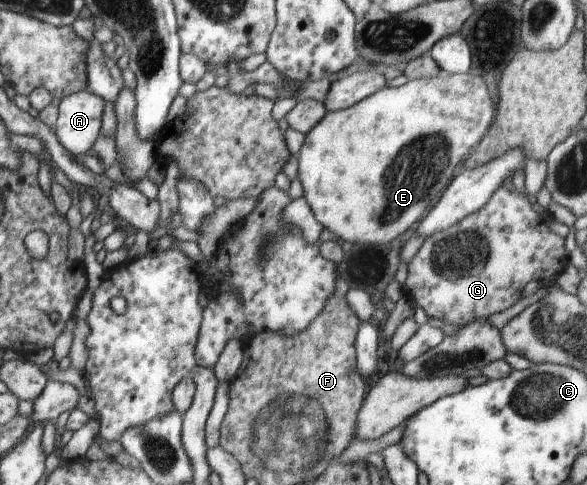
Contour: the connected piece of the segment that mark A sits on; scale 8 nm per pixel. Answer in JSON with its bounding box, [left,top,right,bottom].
[55,89,103,155]

